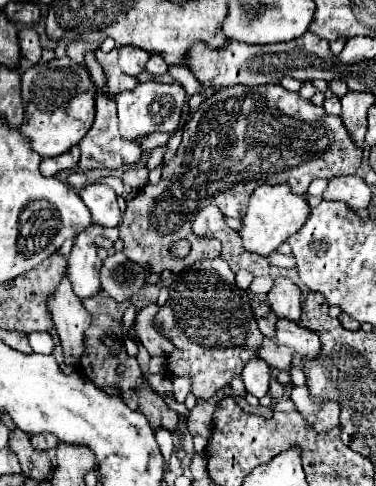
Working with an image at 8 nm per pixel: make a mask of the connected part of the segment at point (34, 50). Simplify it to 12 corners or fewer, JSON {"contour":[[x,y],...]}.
{"contour":[[32,27],[20,29],[22,57],[36,65],[40,61],[40,35]]}

